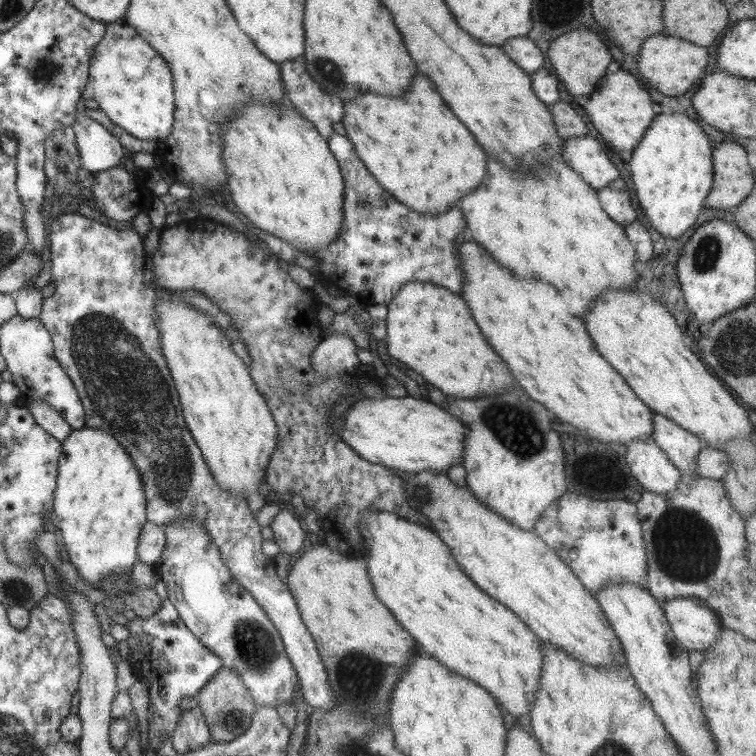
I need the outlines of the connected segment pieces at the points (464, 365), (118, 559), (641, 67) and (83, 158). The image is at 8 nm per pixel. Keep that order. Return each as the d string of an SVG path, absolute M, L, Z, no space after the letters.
M410 282L405 283L386 306L386 350L389 356L395 356L395 360L403 362L413 372L419 372L423 380L433 384L437 390L441 390L444 396L453 398L481 398L481 396L495 396L501 392L517 390L517 384L511 380L507 364L497 358L497 355L473 322L469 309L459 296L447 292L447 289L430 283Z
M83 426L71 430L60 445L61 455L58 458L57 478L52 498L53 514L56 517L54 523L61 532L61 544L65 550L64 559L73 564L83 583L97 589L100 586L98 583L104 578L129 573L132 565L138 560L137 538L147 521L143 484L133 460L109 432Z
M651 36L641 44L639 58L637 58L637 70L639 74L659 92L665 96L681 96L689 86L693 86L707 64L707 52L705 48L699 48L691 42L673 38L673 36Z
M83 116L79 117L71 128L81 169L93 174L122 163L126 154L125 149L97 122Z

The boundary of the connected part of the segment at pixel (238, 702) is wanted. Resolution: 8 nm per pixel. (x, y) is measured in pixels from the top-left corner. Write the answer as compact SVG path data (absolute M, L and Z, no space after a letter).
M219 668L196 695L198 707L211 734L211 743L229 742L243 734L251 725L255 703L245 684L241 682L241 676L231 668Z

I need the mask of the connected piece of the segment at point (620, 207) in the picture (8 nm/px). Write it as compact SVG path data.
M623 179L611 180L596 193L599 207L613 222L623 227L636 220L637 214L631 206L631 196Z

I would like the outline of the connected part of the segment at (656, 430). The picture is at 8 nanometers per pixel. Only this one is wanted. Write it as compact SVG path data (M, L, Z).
M651 412L651 421L653 421L651 438L665 453L669 462L681 473L696 475L695 458L703 447L701 440L693 436L693 433L677 426L666 416Z

